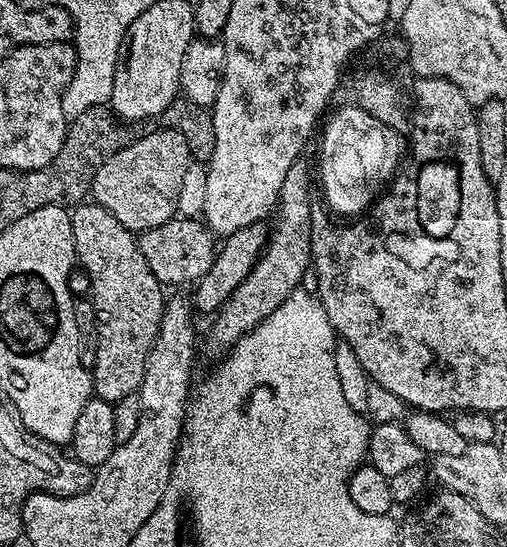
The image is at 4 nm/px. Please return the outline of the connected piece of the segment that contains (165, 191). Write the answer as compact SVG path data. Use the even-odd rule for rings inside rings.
M156 127L153 133L137 141L129 140L123 149L110 155L110 159L98 167L98 175L92 180L91 200L110 211L122 227L131 229L136 235L177 216L182 178L186 175L186 167L194 161L193 146L191 149L184 137L187 136L181 130Z

